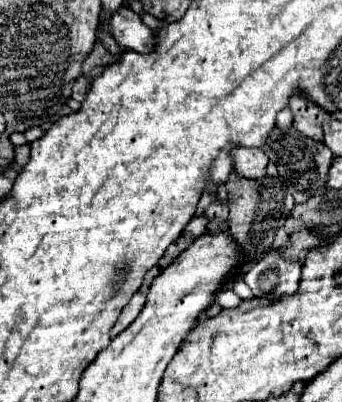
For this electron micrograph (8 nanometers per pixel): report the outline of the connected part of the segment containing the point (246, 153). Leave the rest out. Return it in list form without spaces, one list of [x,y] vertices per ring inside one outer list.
[[[237,146],[231,150],[233,170],[245,178],[265,178],[265,168],[269,158],[261,148]]]

